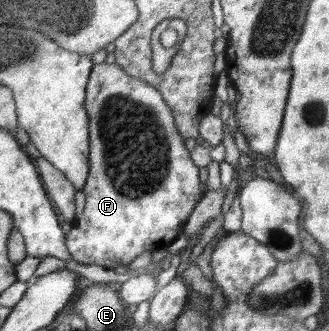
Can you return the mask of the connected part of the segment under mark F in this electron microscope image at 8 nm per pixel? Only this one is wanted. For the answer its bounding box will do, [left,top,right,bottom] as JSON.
[64,62,204,270]

